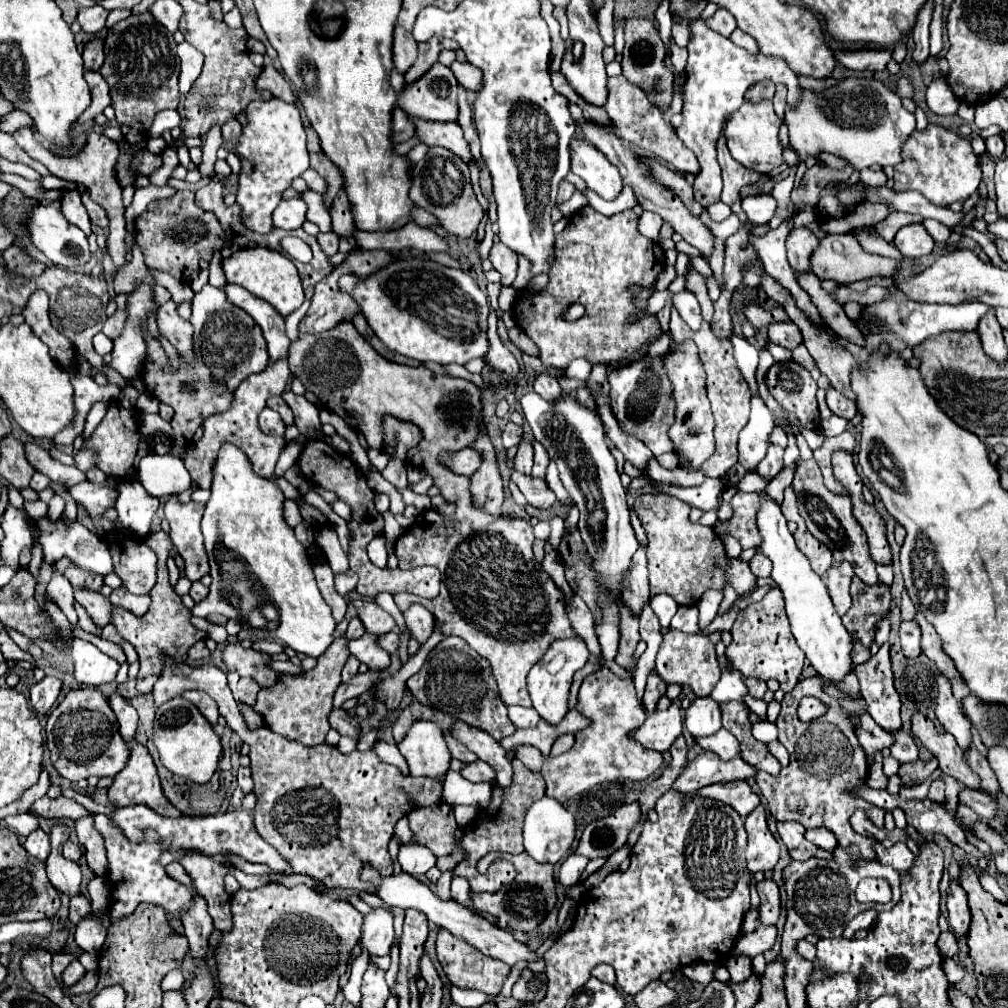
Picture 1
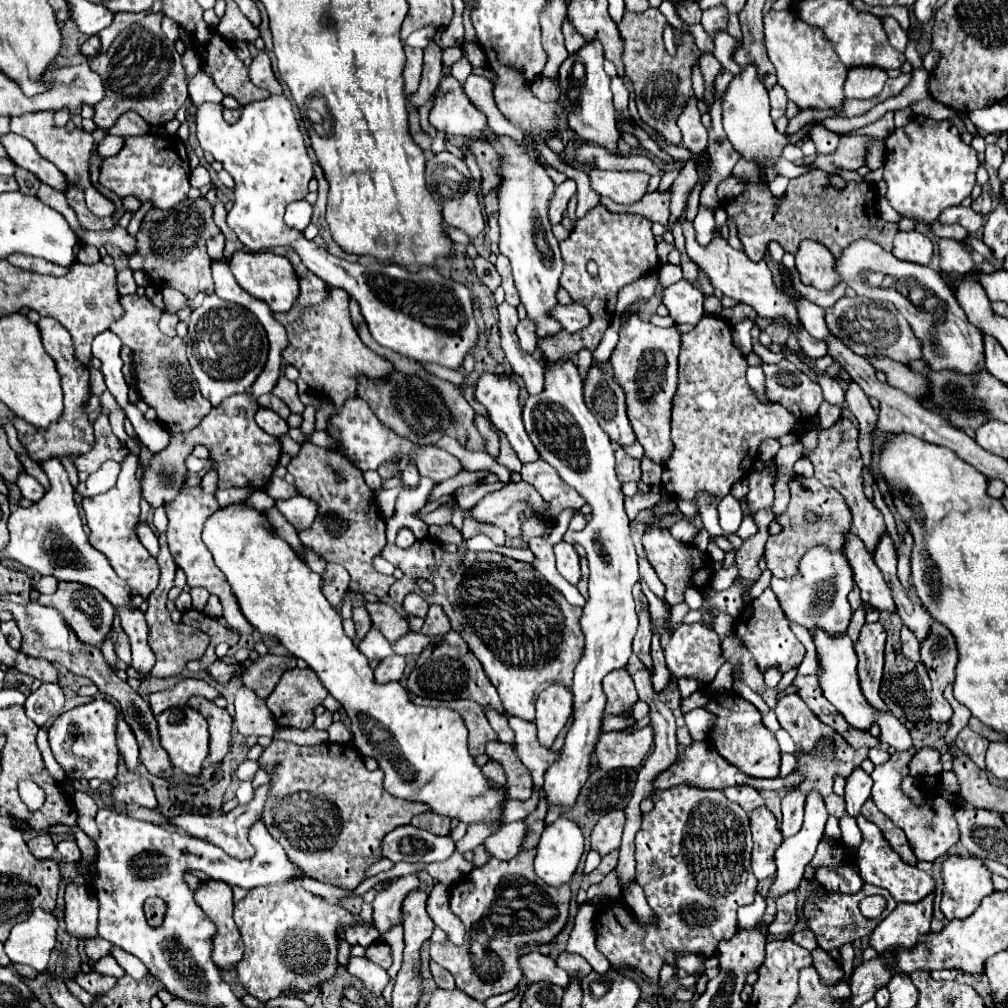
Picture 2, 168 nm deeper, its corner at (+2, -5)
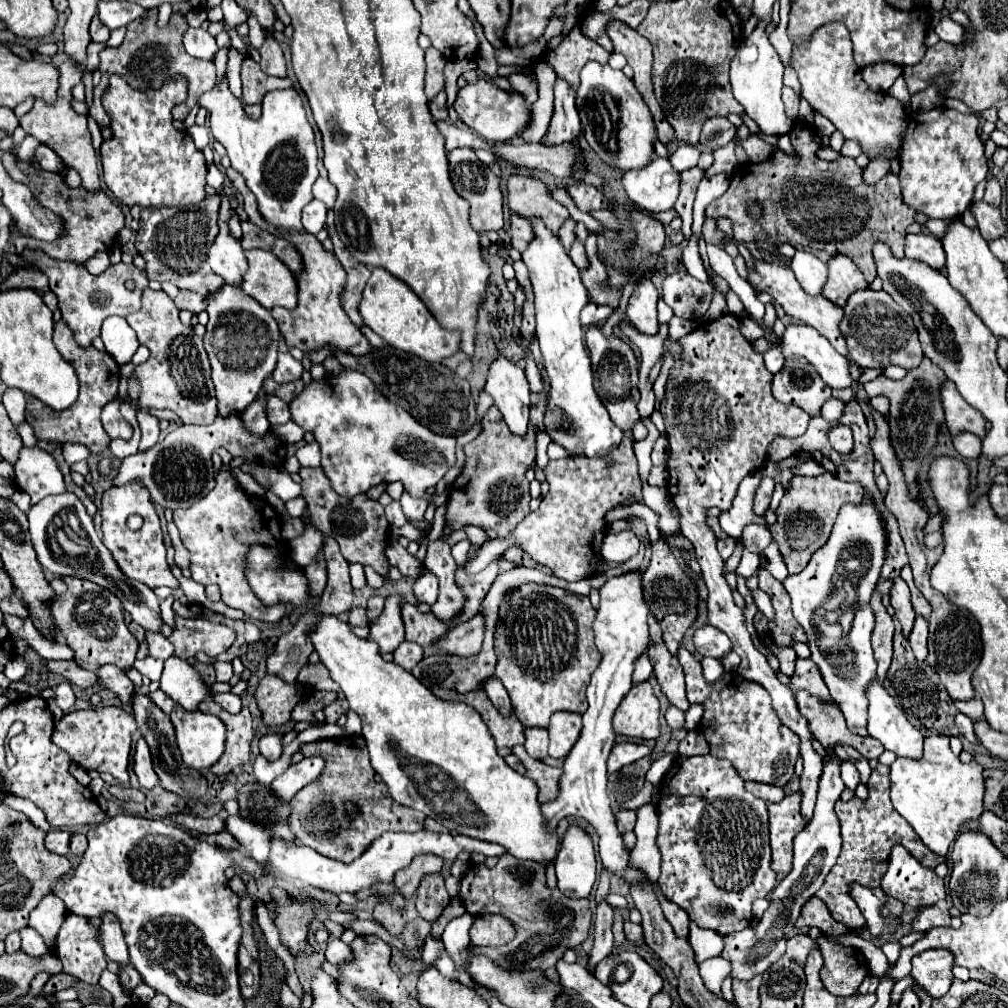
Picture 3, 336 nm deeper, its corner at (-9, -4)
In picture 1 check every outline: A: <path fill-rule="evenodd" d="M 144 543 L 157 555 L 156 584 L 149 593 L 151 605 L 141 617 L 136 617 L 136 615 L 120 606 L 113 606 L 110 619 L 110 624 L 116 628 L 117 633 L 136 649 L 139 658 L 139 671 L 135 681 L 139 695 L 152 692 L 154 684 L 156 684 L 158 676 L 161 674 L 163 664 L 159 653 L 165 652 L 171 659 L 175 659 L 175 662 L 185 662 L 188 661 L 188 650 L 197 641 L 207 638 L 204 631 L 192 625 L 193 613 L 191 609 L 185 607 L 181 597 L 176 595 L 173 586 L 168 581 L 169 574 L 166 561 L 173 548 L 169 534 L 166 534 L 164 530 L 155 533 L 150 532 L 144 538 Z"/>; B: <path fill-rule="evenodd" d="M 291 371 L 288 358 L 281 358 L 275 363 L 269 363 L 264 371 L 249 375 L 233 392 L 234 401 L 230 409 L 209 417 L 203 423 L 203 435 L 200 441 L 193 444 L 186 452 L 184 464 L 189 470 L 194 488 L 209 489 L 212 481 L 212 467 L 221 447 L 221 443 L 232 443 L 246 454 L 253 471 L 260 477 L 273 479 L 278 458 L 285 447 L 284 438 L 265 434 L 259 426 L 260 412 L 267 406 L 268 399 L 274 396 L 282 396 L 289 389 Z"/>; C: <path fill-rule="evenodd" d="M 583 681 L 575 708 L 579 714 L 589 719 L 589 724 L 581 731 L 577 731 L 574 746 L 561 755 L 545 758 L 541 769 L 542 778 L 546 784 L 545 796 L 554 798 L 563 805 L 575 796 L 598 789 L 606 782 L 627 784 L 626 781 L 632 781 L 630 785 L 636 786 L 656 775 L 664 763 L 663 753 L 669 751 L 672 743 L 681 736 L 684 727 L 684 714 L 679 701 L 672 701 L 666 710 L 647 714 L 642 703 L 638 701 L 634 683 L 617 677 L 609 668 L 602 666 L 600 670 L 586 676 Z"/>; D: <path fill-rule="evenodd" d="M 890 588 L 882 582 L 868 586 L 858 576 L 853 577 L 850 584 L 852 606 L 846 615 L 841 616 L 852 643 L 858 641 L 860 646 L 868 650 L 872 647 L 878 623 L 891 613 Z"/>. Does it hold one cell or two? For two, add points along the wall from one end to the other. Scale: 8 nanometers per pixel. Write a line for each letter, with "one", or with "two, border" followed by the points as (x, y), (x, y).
A: one
B: one
C: two, border (648, 714), (644, 722), (632, 733), (632, 736), (643, 746), (662, 753)
D: one

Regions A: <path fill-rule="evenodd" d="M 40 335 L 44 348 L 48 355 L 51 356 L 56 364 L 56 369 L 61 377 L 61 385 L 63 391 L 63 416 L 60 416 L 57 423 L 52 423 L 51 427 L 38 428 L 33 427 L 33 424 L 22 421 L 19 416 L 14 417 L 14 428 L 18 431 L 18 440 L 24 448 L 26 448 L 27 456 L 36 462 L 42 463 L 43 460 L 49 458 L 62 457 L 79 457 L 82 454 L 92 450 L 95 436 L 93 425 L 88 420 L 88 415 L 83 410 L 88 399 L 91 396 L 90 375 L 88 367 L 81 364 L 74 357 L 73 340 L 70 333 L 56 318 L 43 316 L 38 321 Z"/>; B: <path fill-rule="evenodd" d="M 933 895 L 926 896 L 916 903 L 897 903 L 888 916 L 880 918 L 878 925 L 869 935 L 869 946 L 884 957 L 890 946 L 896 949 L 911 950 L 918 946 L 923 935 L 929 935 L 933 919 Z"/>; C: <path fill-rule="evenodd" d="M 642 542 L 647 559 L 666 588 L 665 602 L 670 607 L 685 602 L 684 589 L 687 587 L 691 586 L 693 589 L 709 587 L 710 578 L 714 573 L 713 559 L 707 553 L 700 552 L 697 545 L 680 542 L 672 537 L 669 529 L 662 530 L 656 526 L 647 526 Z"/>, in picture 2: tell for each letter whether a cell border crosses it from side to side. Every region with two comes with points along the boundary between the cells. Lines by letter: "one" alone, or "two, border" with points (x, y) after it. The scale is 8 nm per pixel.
A: one
B: one
C: one

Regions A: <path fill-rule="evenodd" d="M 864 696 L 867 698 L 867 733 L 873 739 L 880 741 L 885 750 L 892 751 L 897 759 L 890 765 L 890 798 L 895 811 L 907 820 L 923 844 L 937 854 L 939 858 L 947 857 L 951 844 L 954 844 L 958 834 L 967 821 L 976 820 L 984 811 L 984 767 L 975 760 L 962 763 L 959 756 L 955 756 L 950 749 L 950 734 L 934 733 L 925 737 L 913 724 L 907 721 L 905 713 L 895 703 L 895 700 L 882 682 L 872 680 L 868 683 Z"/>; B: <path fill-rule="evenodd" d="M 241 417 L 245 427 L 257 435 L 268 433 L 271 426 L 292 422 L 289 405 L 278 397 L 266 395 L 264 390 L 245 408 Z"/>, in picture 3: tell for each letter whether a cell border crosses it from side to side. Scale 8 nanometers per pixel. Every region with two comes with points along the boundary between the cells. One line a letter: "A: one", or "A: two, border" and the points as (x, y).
A: two, border (924, 738), (922, 740), (922, 754), (918, 758), (911, 758), (909, 756), (897, 757)
B: two, border (266, 395), (266, 419), (272, 425)

